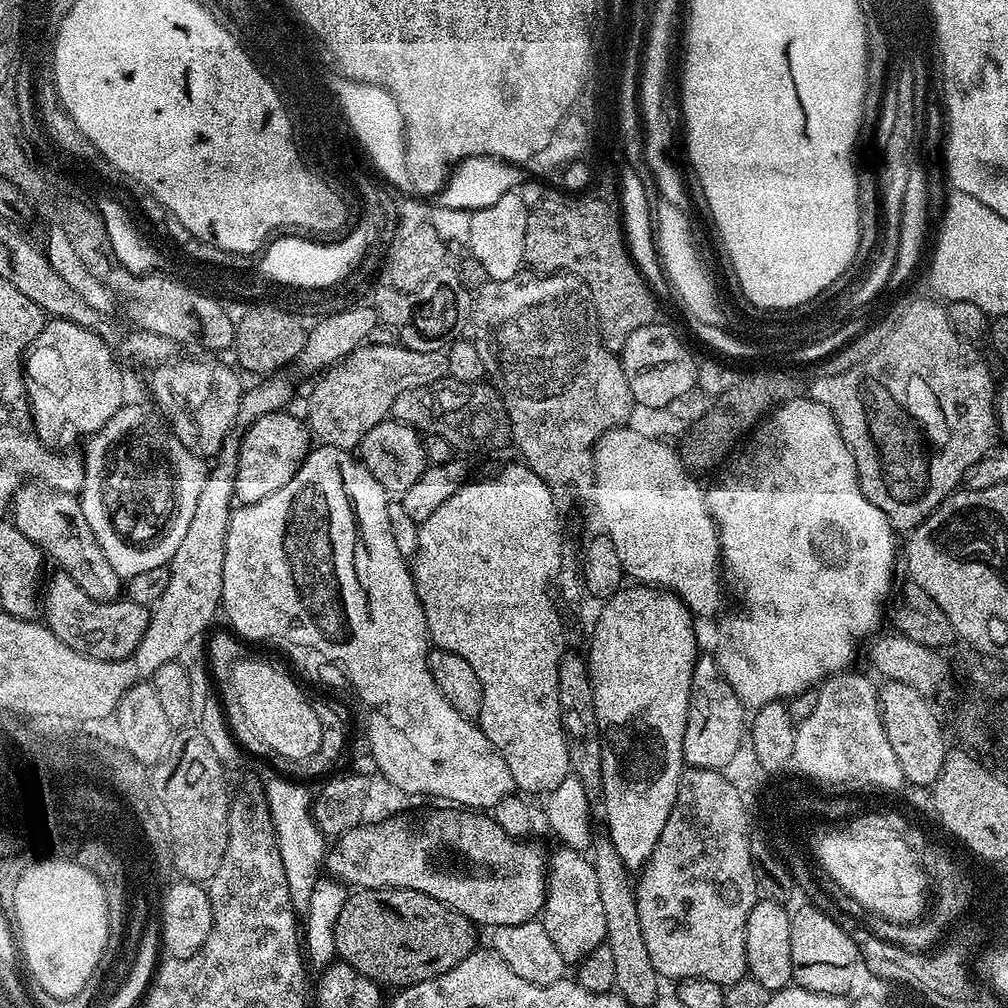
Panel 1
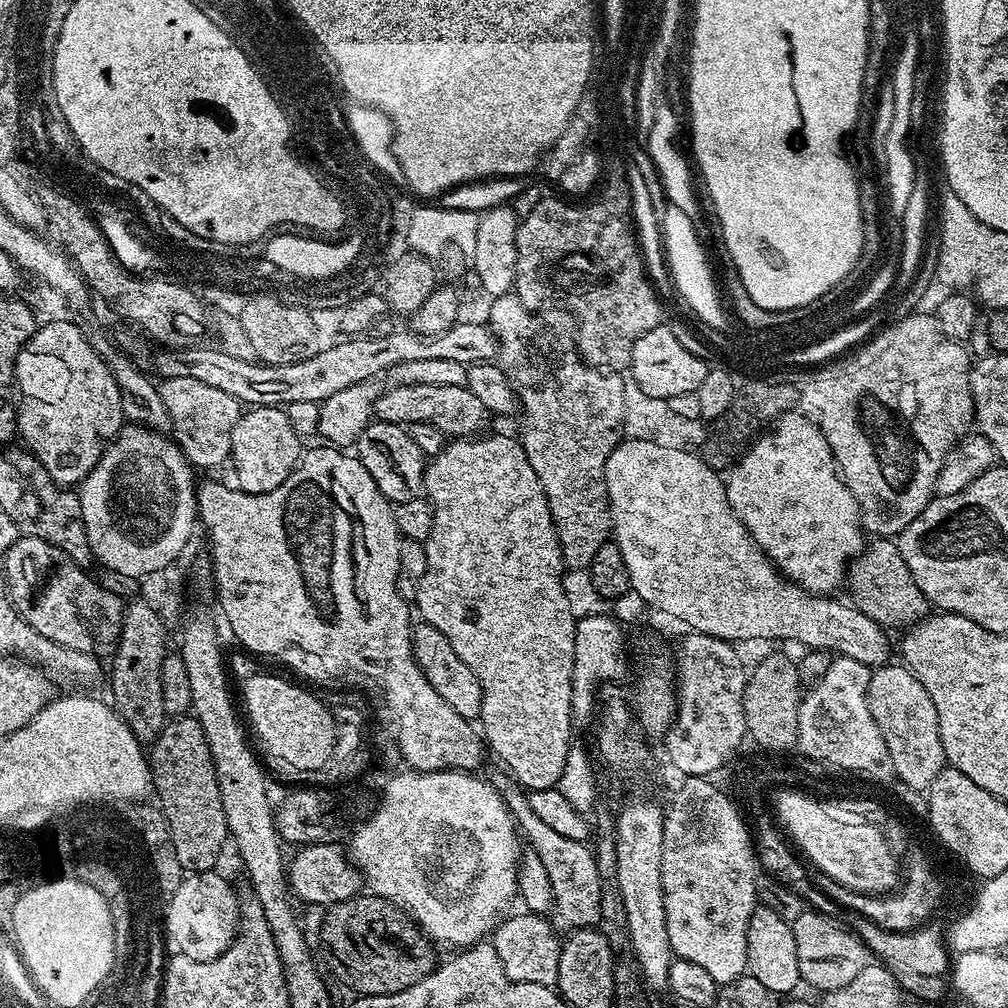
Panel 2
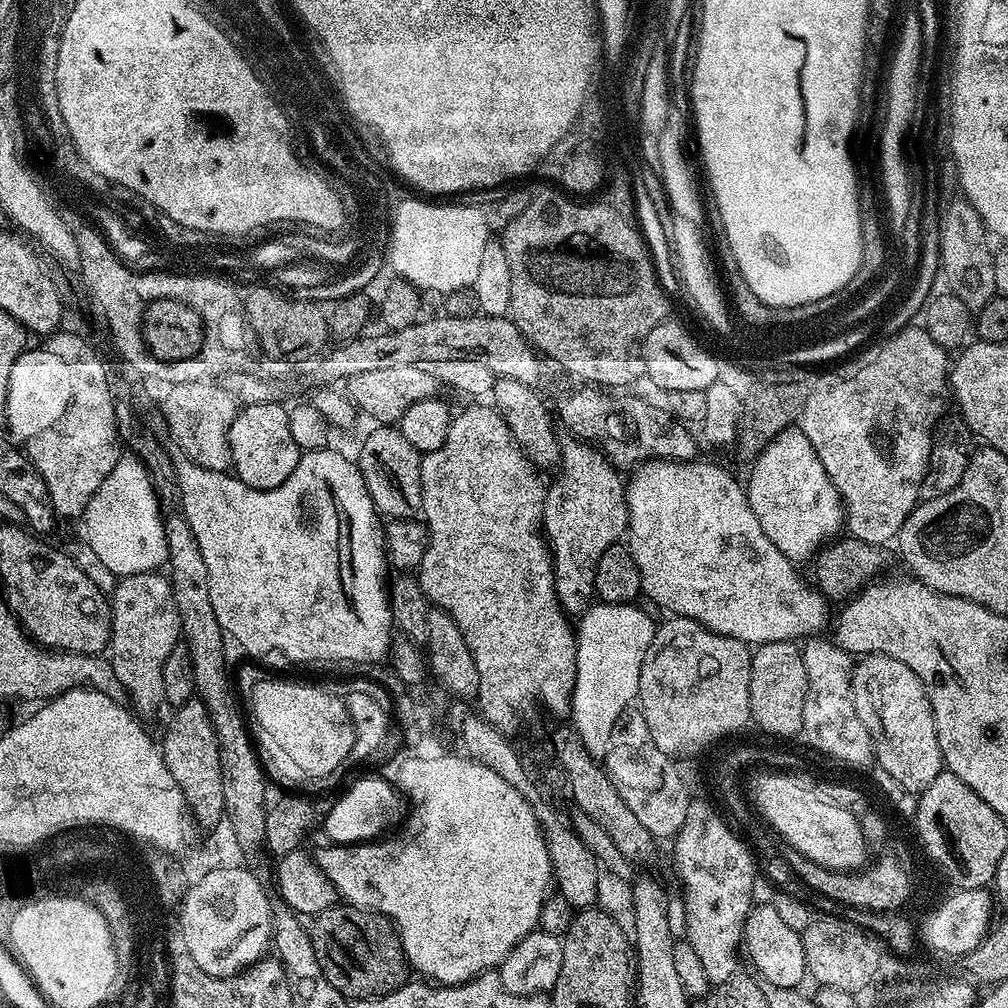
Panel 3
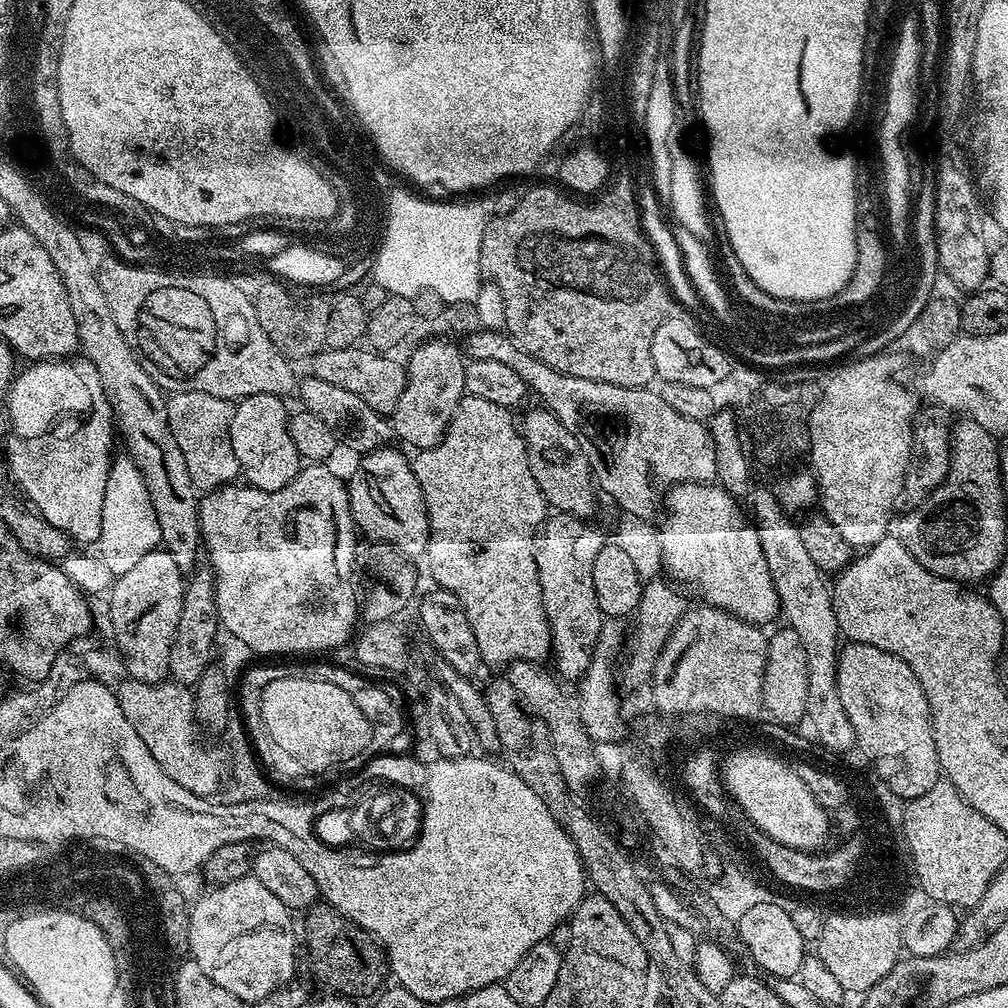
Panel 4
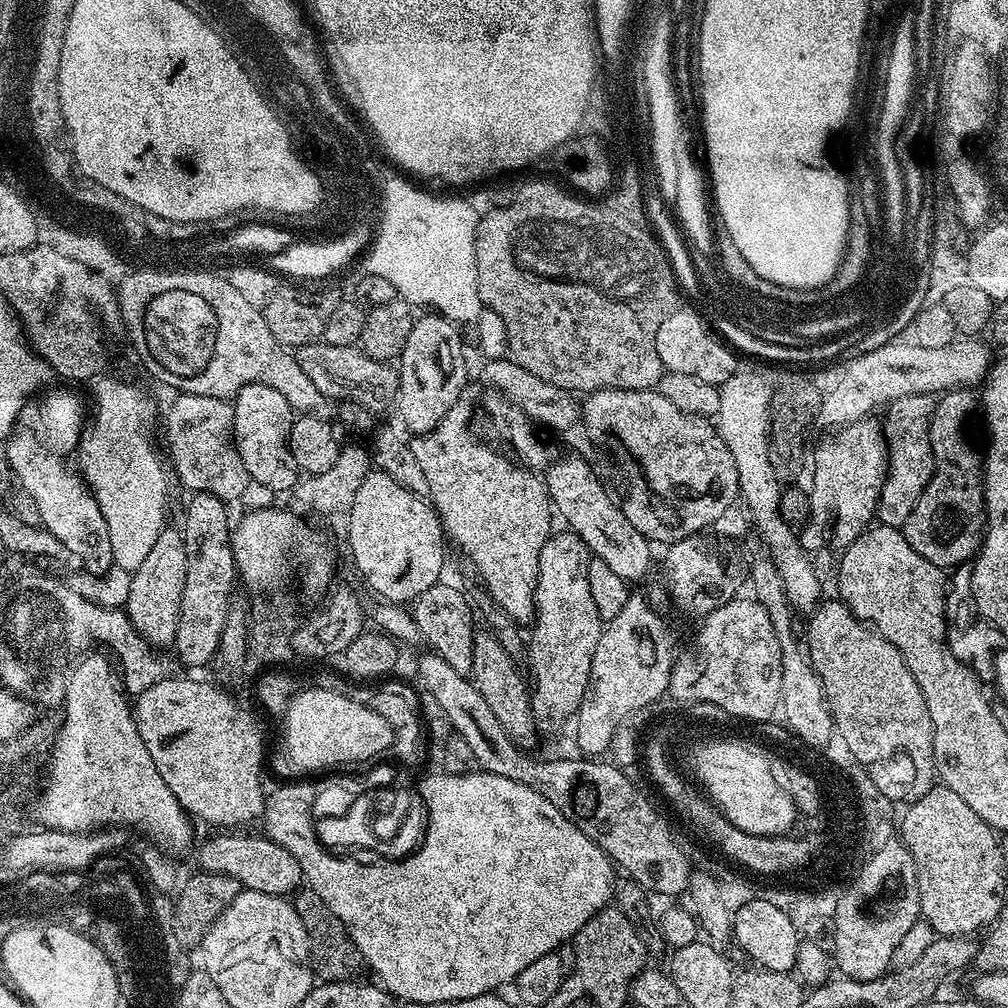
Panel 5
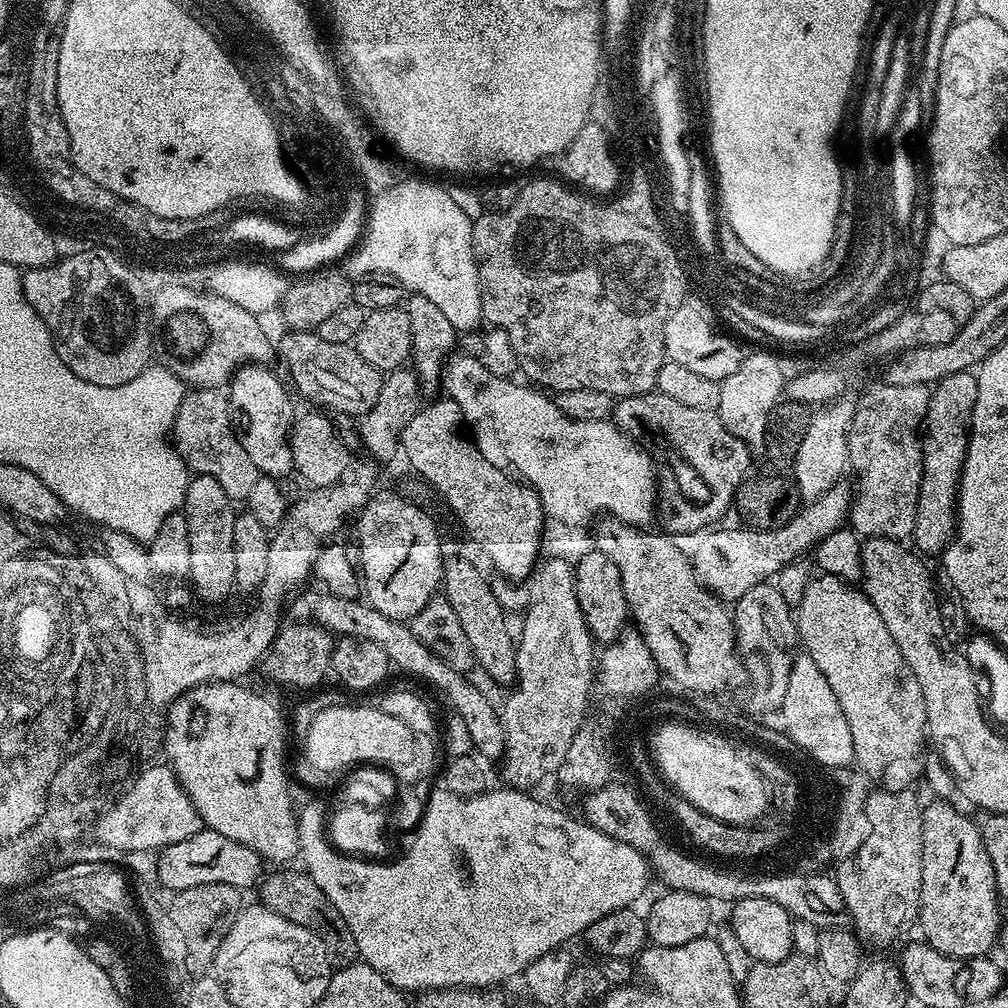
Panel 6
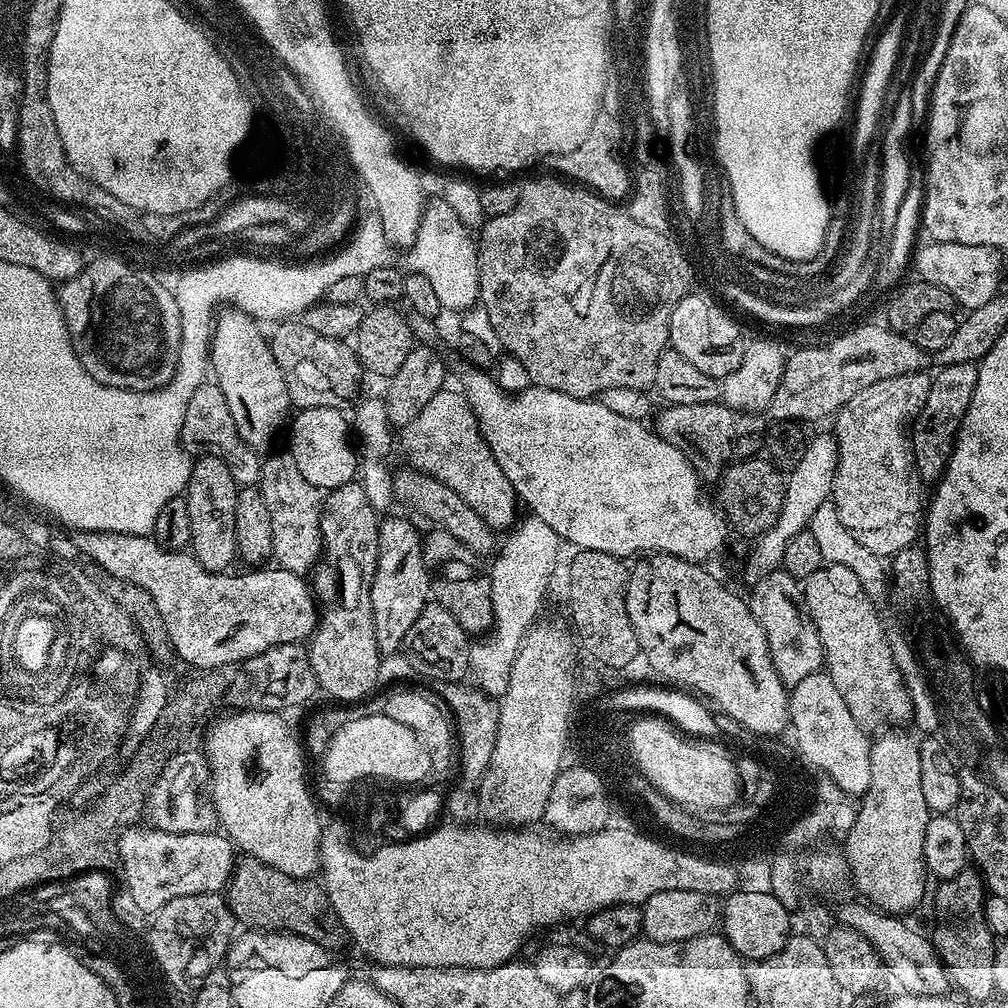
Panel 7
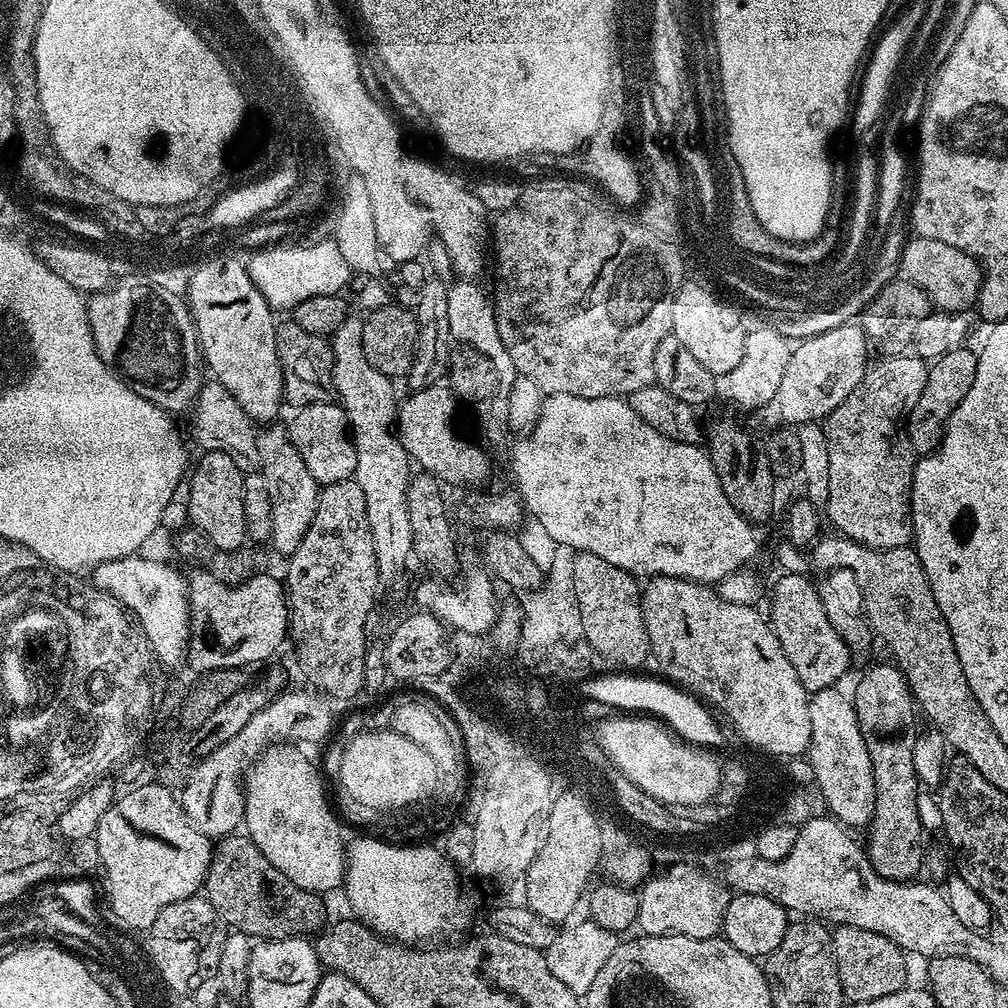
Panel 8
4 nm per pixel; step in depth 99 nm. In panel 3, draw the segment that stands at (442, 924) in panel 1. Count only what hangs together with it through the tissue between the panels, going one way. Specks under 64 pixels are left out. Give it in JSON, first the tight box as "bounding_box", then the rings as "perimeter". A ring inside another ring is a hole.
{"bounding_box":[310,906,410,1001],"perimeter":[[[333,906],[314,917],[310,935],[314,955],[318,957],[318,966],[322,966],[322,974],[326,974],[326,982],[345,998],[357,1001],[384,996],[409,983],[410,969],[400,945],[400,936],[392,921],[385,916],[377,916],[363,908]]]}

